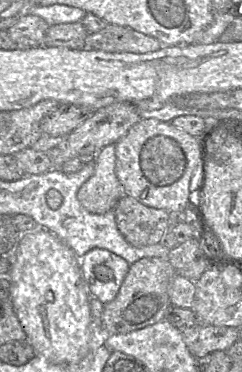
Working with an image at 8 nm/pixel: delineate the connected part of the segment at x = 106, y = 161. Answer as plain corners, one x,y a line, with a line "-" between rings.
115,144
101,149
95,158
95,171
77,192
81,206
92,214
104,214
114,209
124,195
115,173

